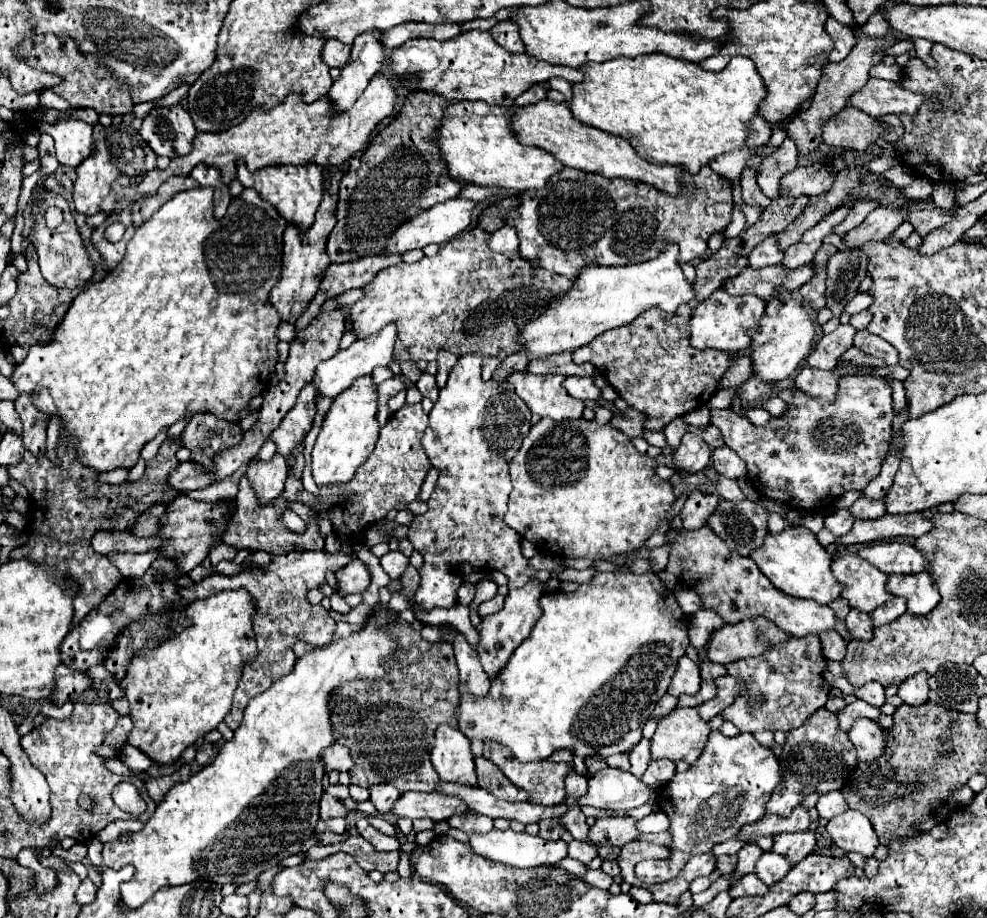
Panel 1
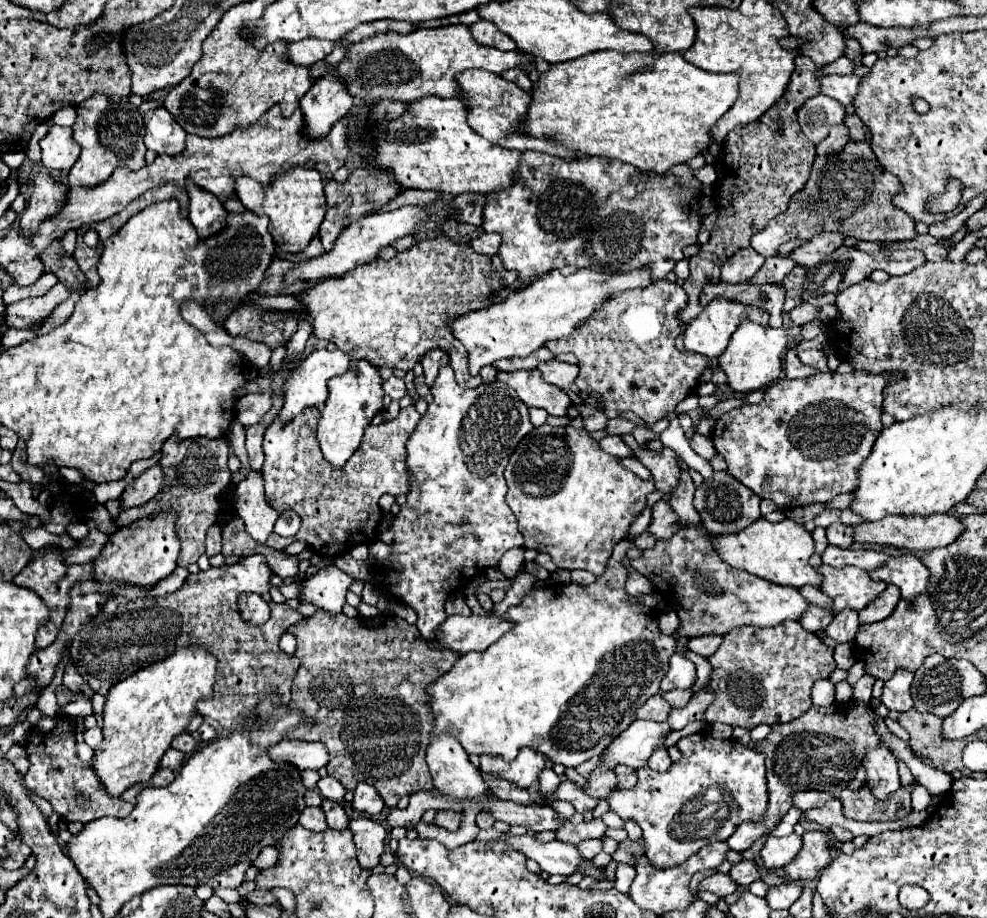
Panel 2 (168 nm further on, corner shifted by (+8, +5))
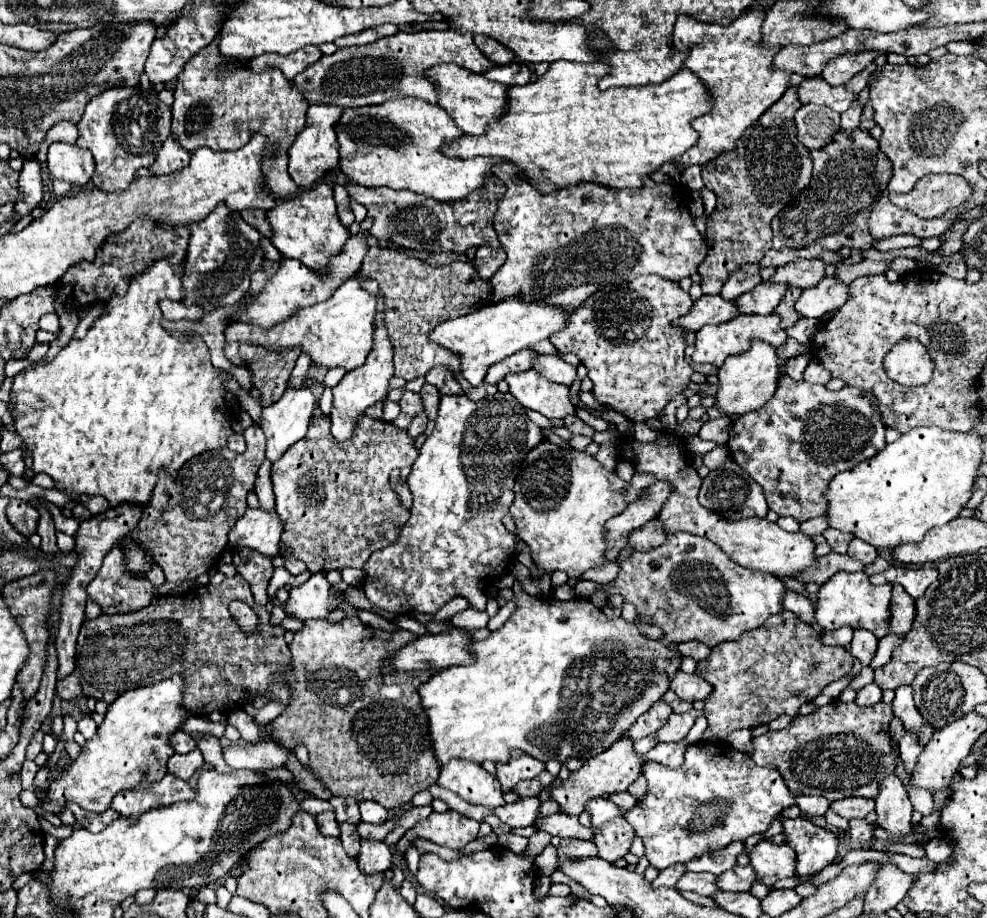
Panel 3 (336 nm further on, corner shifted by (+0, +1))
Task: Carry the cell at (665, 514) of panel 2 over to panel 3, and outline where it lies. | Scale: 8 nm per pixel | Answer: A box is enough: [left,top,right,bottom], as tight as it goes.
[628,520,666,552]

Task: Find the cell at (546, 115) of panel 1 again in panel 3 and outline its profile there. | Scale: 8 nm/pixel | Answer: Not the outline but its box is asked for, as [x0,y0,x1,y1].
[426,64,506,136]

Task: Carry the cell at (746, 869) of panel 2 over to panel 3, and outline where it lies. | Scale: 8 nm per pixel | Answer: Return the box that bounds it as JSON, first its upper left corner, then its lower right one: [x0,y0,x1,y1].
[716,864,756,892]

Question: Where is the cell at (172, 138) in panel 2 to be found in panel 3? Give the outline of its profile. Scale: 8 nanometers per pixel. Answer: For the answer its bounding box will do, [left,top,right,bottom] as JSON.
[150,134,190,176]

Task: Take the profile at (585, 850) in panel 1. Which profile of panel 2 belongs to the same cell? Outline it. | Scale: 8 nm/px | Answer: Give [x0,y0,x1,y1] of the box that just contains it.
[576,840,602,860]

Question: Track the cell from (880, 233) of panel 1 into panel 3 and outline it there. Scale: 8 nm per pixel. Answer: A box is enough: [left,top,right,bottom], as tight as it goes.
[770,258,826,290]

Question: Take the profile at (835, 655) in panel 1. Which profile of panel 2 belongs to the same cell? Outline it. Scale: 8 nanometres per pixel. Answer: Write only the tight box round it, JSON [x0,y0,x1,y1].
[800,604,834,632]

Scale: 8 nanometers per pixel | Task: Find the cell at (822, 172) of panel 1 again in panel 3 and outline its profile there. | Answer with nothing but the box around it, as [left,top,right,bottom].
[842,98,862,130]

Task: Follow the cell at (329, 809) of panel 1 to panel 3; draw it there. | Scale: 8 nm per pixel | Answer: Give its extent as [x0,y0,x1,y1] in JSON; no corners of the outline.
[340,822,360,858]

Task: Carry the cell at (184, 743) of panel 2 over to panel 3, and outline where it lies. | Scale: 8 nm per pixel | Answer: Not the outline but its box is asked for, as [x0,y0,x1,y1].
[170,732,198,754]

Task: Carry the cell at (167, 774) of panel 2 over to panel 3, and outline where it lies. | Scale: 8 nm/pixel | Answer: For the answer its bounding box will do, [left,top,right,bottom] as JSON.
[110,774,196,824]

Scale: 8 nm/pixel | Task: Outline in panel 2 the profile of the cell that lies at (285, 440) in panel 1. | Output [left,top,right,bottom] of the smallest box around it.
[264,406,420,554]

